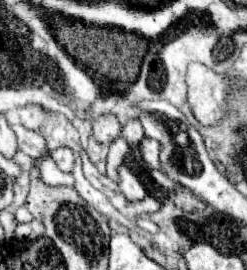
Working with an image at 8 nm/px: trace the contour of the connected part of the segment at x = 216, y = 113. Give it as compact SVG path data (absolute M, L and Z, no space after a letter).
M191 64L187 74L189 106L195 118L205 124L217 124L223 116L223 98L231 86L231 78L219 76L203 64Z

